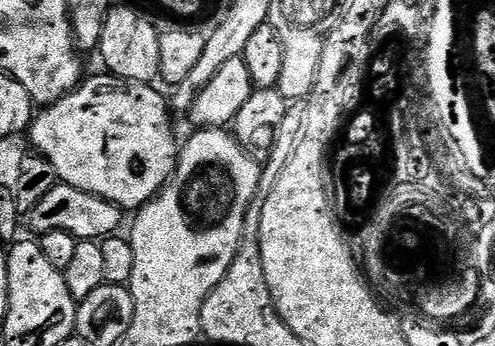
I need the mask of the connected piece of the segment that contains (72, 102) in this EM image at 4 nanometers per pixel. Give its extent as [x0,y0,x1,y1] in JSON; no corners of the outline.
[28,76,180,210]

